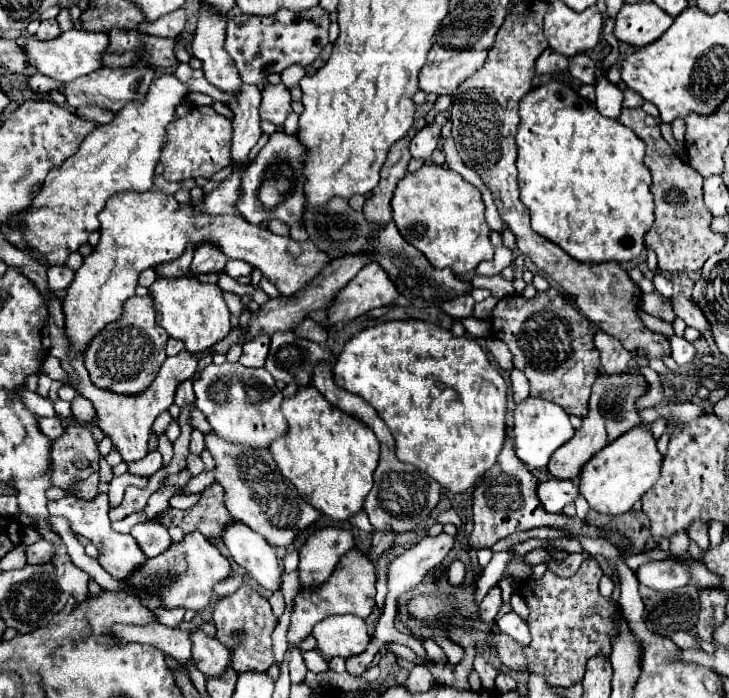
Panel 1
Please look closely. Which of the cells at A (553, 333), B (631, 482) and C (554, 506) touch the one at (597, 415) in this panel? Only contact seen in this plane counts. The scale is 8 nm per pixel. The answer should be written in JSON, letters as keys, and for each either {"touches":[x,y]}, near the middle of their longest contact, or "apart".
{"A":{"touches":[589,395]},"B":{"touches":[604,446]},"C":{"touches":[563,479]}}

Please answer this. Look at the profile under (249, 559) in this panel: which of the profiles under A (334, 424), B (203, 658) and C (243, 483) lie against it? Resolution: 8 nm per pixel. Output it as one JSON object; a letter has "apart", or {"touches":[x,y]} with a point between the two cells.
{"A":"apart","B":"apart","C":{"touches":[256,532]}}

